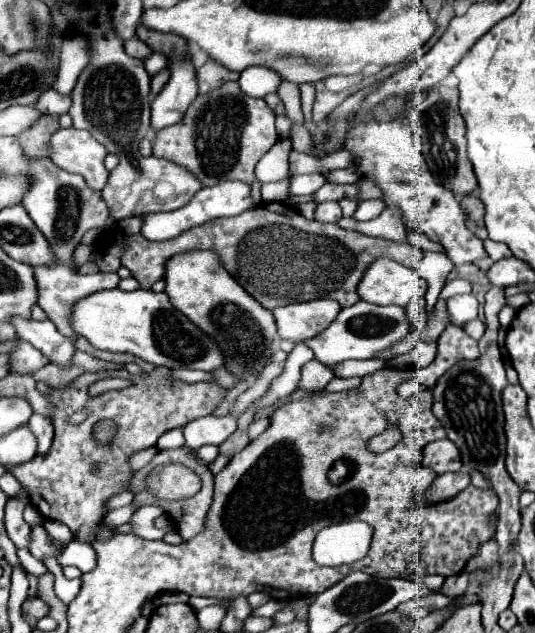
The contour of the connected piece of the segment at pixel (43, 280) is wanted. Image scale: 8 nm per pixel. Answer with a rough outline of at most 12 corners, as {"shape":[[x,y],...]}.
{"shape":[[36,265],[38,305],[68,337],[72,305],[118,287],[118,273]]}

